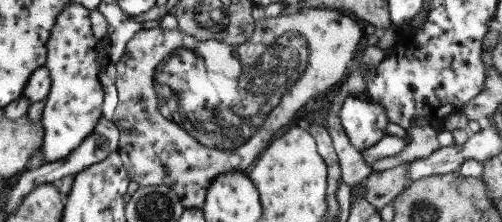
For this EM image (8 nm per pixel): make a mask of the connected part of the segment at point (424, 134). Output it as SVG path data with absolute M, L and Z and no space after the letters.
M421 114L412 121L410 128L406 129L407 134L412 137L408 147L396 156L380 158L372 163L374 171L388 170L390 166L395 167L400 164L410 163L418 158L428 157L432 151L440 148L437 140L437 132L430 125L430 118Z

